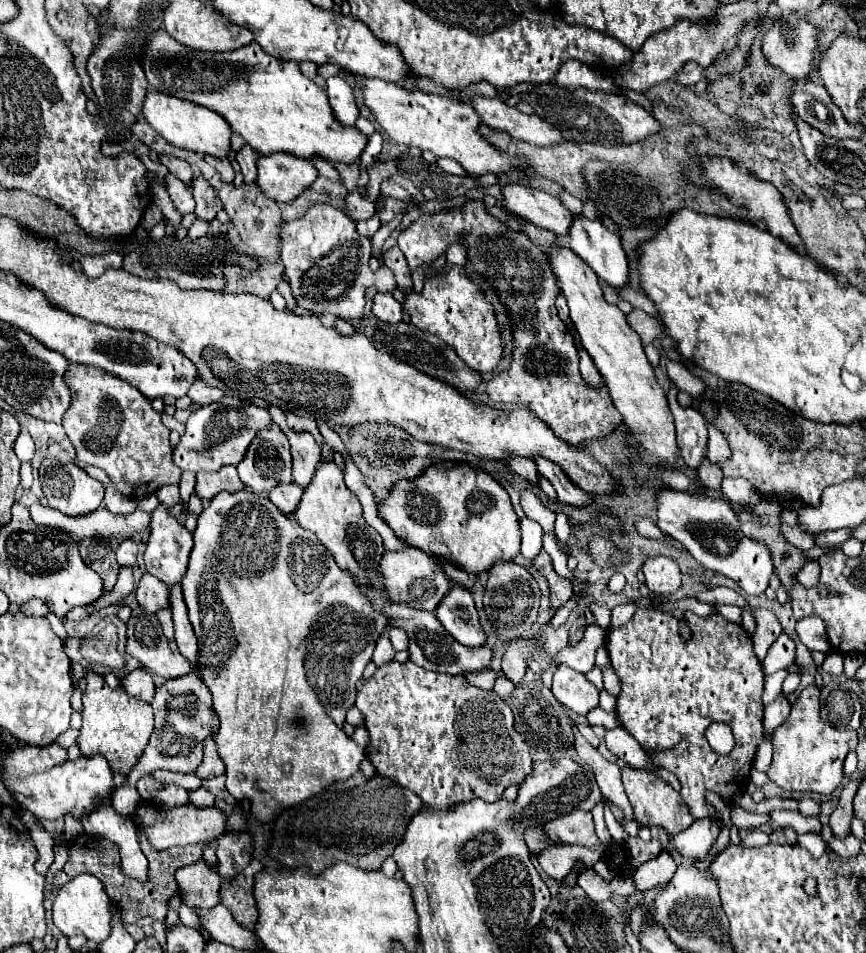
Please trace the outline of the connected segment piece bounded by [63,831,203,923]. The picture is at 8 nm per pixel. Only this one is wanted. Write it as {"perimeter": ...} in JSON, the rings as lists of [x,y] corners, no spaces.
{"perimeter":[[[137,831],[139,835],[139,845],[143,849],[143,853],[149,859],[149,879],[145,883],[137,883],[137,881],[125,881],[125,875],[121,871],[121,857],[119,857],[119,845],[105,841],[105,839],[93,839],[89,835],[77,835],[75,839],[71,839],[67,843],[67,853],[69,859],[63,867],[63,873],[67,877],[75,877],[79,873],[93,873],[95,877],[99,877],[105,885],[105,891],[109,893],[109,897],[119,903],[121,909],[121,919],[123,923],[135,923],[141,917],[153,917],[163,921],[169,909],[169,899],[177,893],[177,883],[173,883],[173,873],[181,867],[181,865],[189,865],[189,863],[197,863],[203,859],[203,845],[187,845],[181,851],[177,851],[177,847],[171,849],[161,849],[157,851],[147,837]]]}

